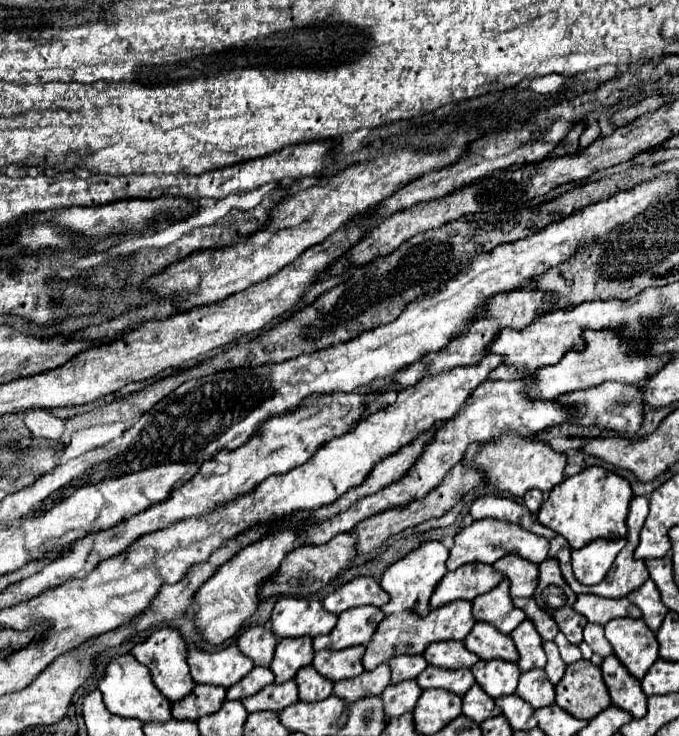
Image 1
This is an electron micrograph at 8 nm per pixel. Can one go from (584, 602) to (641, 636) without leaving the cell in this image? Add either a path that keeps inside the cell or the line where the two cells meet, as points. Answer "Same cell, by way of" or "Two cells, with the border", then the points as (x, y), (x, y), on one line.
Two cells, with the border (604, 625), (607, 624), (607, 622), (614, 620), (615, 618), (628, 617)

